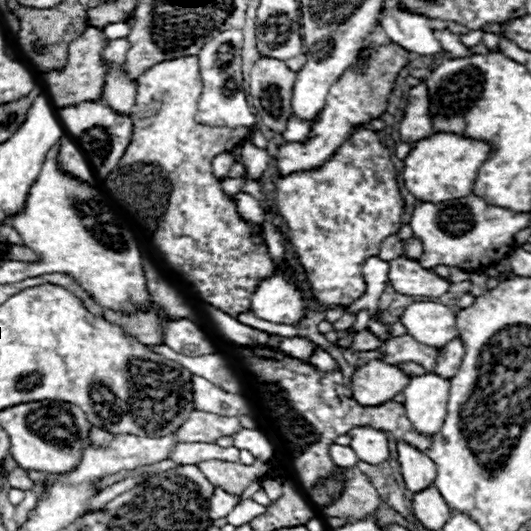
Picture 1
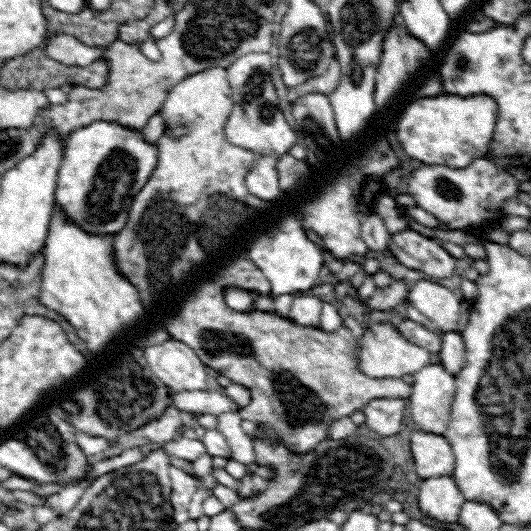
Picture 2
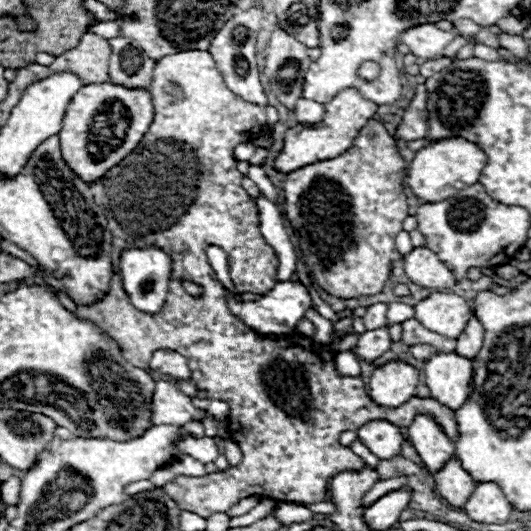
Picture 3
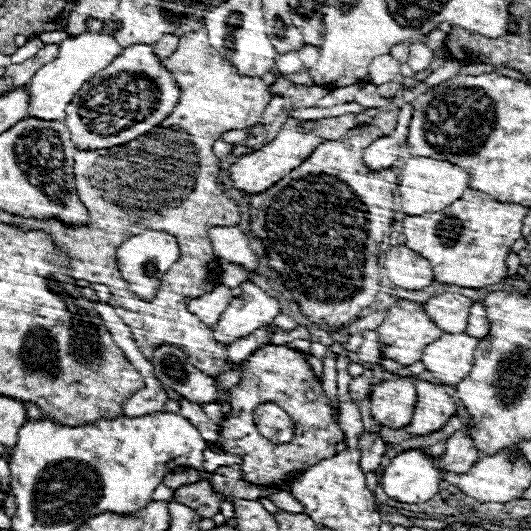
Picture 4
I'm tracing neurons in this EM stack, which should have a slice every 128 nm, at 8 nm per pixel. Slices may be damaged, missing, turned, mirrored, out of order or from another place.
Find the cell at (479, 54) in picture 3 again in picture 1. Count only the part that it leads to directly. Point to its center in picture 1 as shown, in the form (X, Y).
(451, 42)

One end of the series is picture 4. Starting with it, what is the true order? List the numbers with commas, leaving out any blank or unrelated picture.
4, 3, 1, 2

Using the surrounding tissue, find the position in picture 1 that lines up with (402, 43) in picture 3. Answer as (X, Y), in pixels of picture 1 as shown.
(391, 49)

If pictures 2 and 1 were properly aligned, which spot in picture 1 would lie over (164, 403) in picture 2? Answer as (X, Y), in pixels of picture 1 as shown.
(213, 411)

